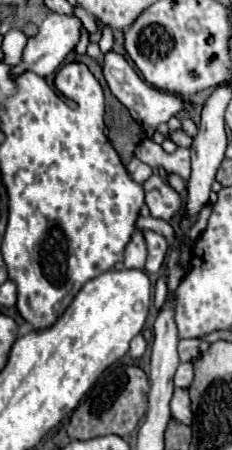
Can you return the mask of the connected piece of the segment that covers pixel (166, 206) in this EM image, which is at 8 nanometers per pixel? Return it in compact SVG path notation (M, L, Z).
M152 175L144 183L146 205L150 207L152 217L170 221L182 209L182 195L176 193L160 175Z

